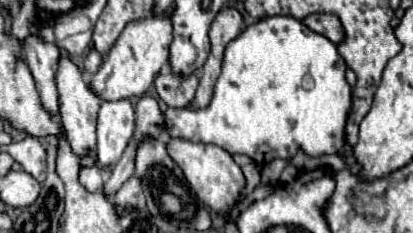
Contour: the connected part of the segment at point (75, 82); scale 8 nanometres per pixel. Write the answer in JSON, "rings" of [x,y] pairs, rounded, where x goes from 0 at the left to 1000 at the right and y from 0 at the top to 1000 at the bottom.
{"rings":[[[167,240],[143,249],[133,361],[143,395],[143,506],[148,506],[148,532],[157,549],[172,635],[186,661],[206,661],[215,644],[215,661],[230,670],[230,541],[235,541],[235,472],[240,472],[245,421],[225,395],[225,378],[201,335],[201,309],[172,266]]]}

